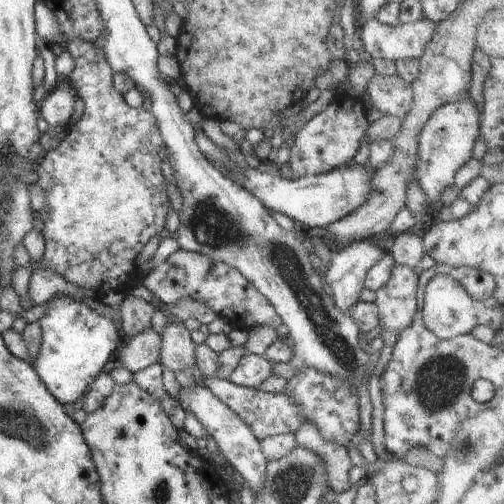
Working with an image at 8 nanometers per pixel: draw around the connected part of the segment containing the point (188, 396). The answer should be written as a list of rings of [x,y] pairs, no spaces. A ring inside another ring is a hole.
[[[195,380],[194,384],[186,390],[182,386],[179,387],[180,392],[178,392],[176,400],[180,403],[180,406],[202,422],[205,430],[216,440],[223,460],[233,470],[240,472],[246,484],[250,486],[250,490],[254,492],[255,498],[258,498],[258,494],[264,490],[262,486],[264,486],[264,476],[266,476],[266,466],[269,461],[262,454],[261,441],[254,436],[254,432],[236,412],[232,412],[222,400],[214,396],[214,392],[210,388],[198,384]]]

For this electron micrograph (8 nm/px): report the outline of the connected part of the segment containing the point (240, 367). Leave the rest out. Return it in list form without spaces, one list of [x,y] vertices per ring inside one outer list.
[[[249,354],[242,356],[236,368],[228,376],[228,380],[242,387],[256,389],[260,382],[264,382],[270,376],[275,376],[270,361],[258,355]]]

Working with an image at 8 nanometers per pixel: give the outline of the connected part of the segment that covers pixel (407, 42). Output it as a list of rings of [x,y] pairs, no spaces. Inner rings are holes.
[[[368,18],[360,23],[358,31],[360,42],[372,59],[388,59],[394,63],[400,59],[419,59],[434,38],[436,26],[428,18],[396,26]]]

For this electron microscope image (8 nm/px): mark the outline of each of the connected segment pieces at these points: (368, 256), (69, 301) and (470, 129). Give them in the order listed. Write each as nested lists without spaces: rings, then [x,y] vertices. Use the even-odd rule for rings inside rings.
[[[368,238],[350,242],[333,252],[331,261],[325,265],[324,279],[339,309],[346,311],[360,301],[366,274],[389,252]]]
[[[56,294],[46,304],[44,315],[39,319],[42,344],[32,365],[60,404],[73,402],[78,405],[106,362],[111,359],[110,356],[117,354],[125,337],[110,317],[97,313],[72,296]]]
[[[462,98],[454,103],[444,104],[434,111],[422,127],[418,136],[418,162],[416,179],[424,190],[429,204],[438,202],[442,192],[454,182],[456,172],[472,157],[472,148],[478,137],[481,119],[479,109],[470,98]]]

